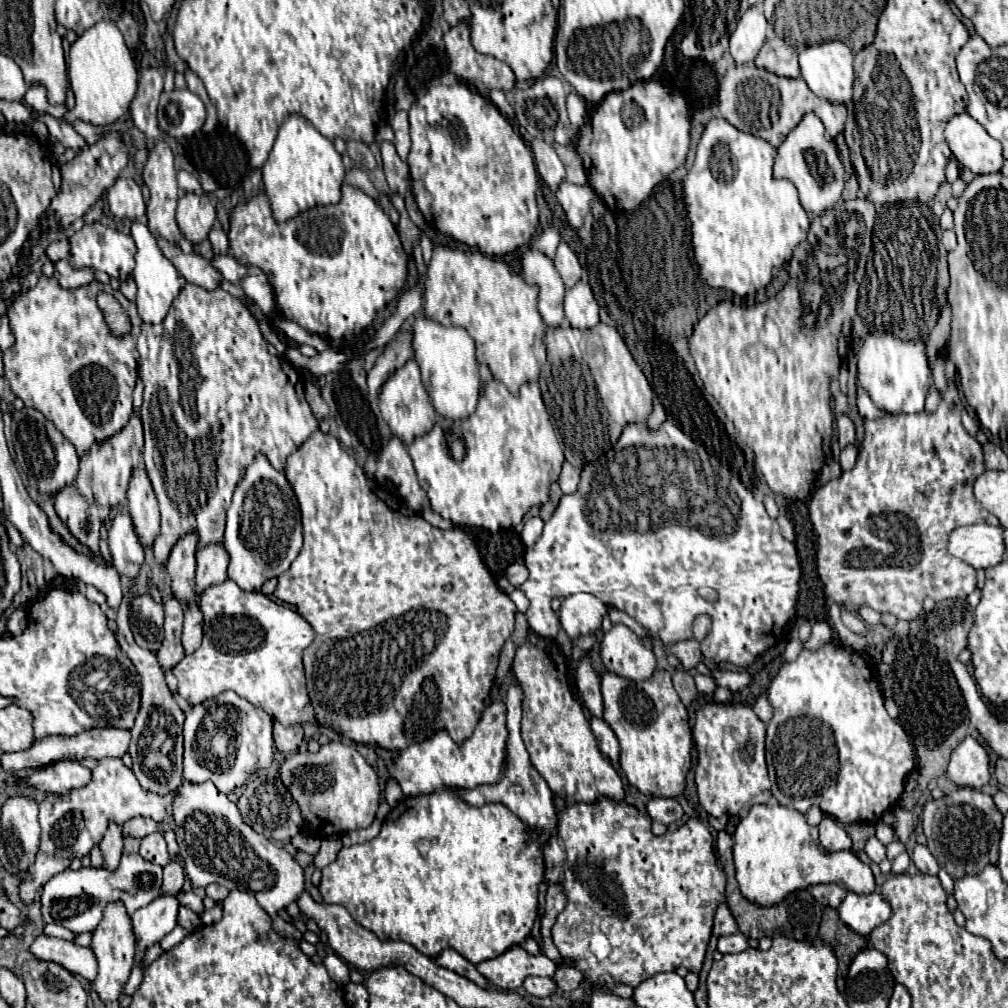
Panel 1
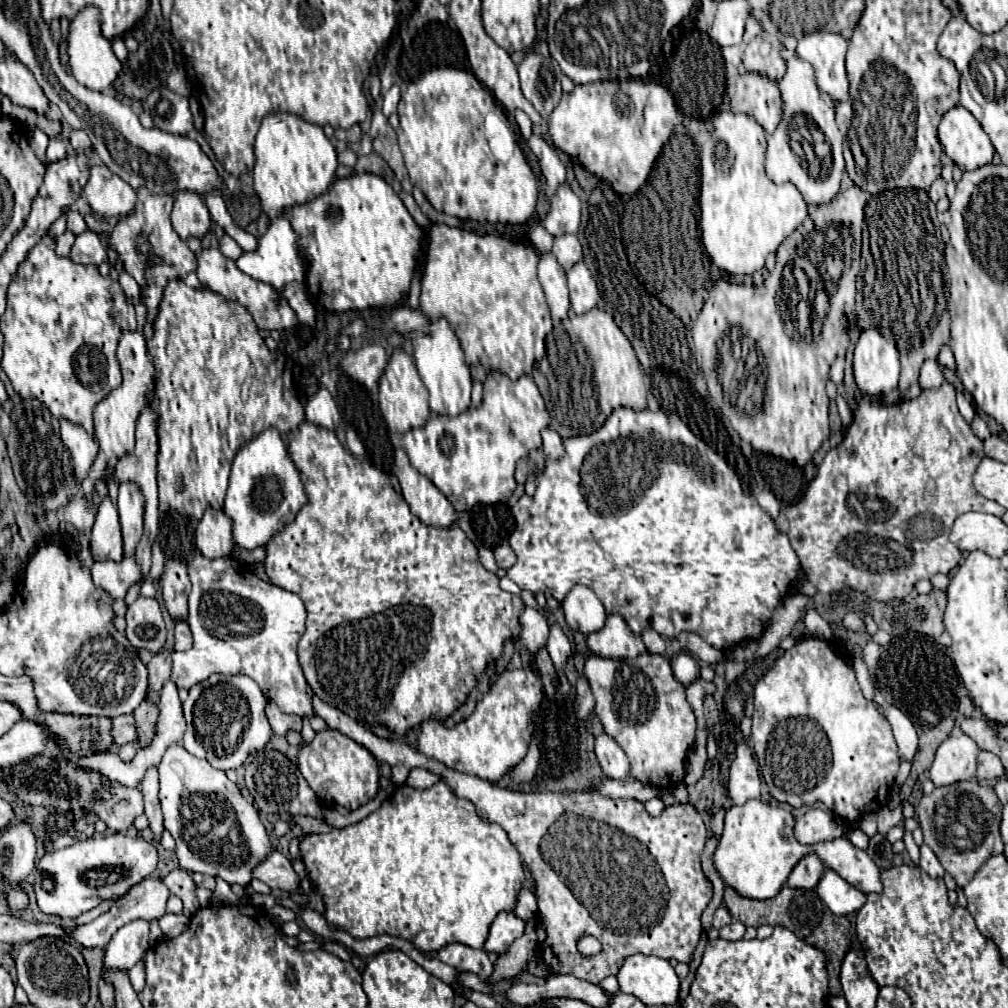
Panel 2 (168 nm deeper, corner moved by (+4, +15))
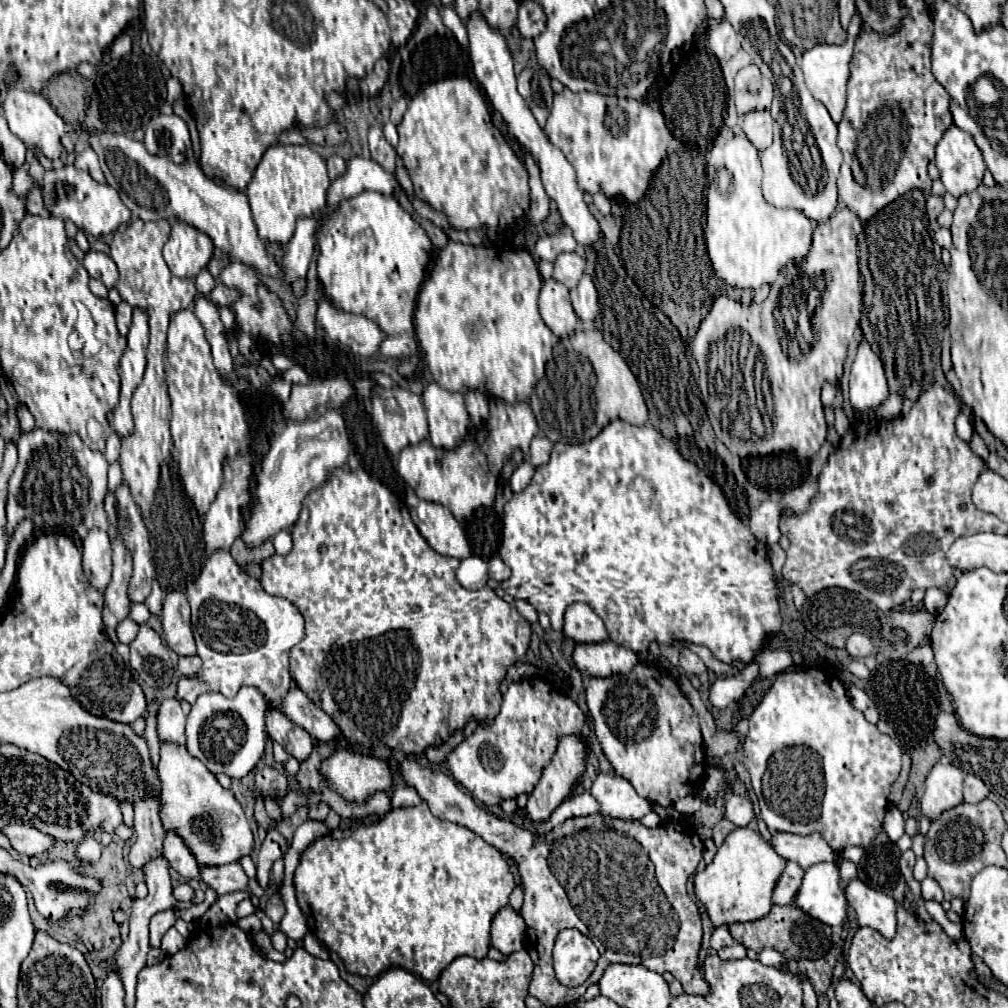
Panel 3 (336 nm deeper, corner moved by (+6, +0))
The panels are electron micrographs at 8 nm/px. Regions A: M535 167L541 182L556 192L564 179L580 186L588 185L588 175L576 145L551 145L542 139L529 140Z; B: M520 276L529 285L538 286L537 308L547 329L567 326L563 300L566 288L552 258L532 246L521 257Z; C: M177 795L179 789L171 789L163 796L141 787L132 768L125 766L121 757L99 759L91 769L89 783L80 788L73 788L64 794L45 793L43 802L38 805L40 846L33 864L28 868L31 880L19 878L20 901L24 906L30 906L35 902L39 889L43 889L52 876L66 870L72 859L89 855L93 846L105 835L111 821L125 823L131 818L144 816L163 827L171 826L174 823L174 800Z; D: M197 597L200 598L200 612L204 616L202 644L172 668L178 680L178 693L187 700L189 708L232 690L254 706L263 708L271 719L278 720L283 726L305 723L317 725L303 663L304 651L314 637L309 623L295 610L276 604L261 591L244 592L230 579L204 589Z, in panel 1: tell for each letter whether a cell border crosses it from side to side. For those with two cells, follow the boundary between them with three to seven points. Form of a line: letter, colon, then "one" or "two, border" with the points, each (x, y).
A: two, border (554, 145), (558, 158), (564, 166), (566, 178)
B: one
C: one
D: one

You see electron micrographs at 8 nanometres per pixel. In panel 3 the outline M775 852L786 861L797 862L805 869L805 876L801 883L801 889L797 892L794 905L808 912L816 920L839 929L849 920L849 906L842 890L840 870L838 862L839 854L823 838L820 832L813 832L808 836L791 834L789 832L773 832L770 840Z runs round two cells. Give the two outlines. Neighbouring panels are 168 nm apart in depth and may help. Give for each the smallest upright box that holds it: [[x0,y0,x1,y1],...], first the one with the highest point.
[[770,832,839,870],[795,862,849,929]]

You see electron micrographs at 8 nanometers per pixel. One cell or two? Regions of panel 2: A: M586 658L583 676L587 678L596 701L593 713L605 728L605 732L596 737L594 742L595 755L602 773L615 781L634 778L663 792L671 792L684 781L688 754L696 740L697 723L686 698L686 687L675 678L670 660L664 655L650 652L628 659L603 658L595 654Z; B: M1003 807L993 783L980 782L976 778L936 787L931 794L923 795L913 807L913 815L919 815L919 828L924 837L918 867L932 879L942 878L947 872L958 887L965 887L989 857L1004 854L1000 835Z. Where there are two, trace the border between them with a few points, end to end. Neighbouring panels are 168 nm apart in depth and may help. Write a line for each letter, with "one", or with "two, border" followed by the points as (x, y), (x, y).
A: two, border (604, 732), (625, 753), (629, 761), (629, 774), (632, 777)
B: two, border (924, 844), (926, 843), (930, 847), (946, 871)

